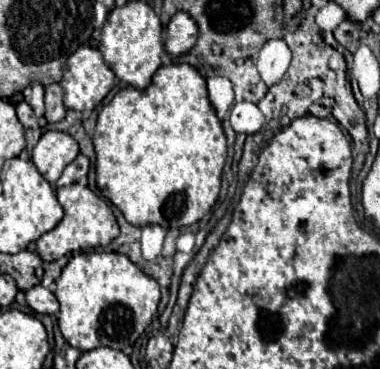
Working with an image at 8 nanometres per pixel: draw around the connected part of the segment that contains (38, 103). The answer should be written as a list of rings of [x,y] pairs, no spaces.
[[[32,83],[22,91],[22,95],[24,95],[24,101],[34,109],[34,113],[42,117],[44,115],[44,87],[40,83]]]

